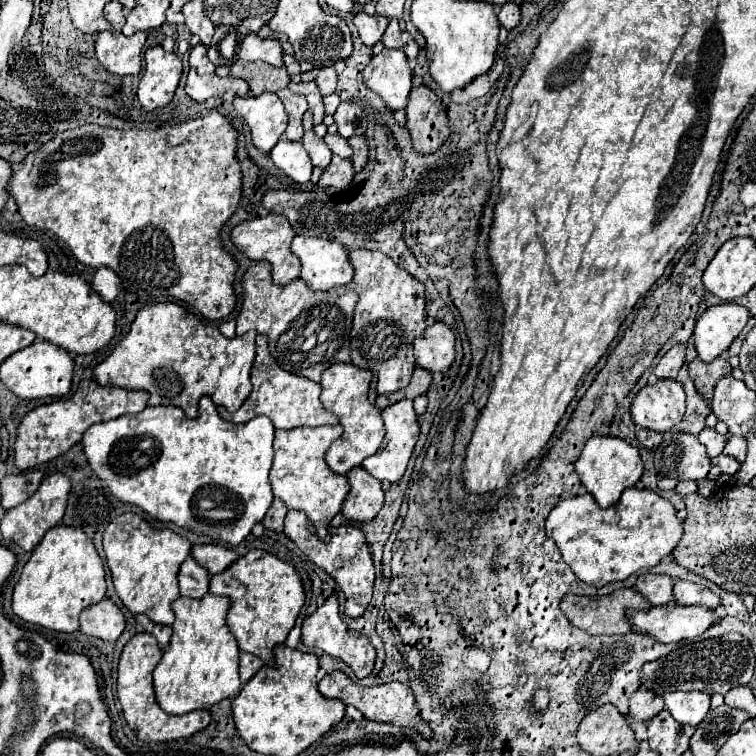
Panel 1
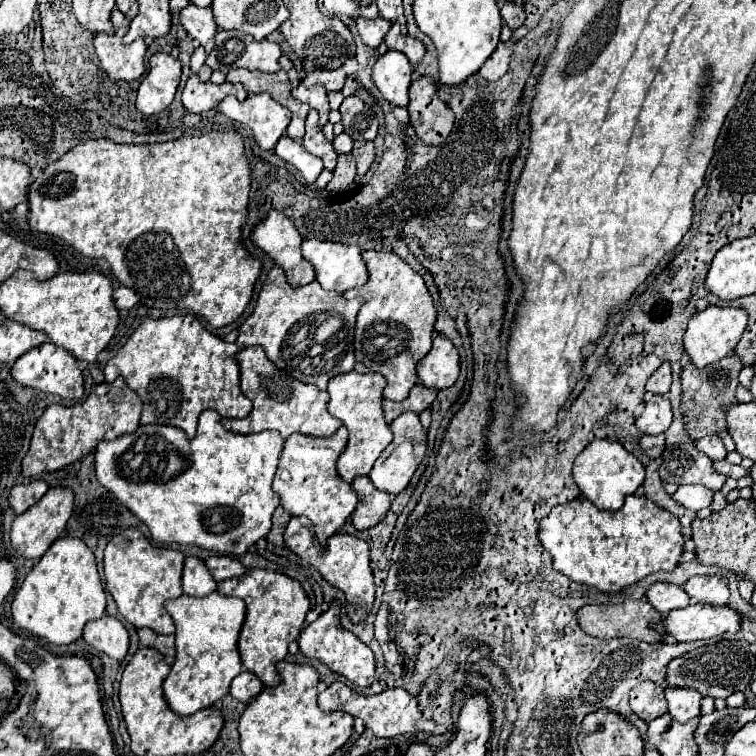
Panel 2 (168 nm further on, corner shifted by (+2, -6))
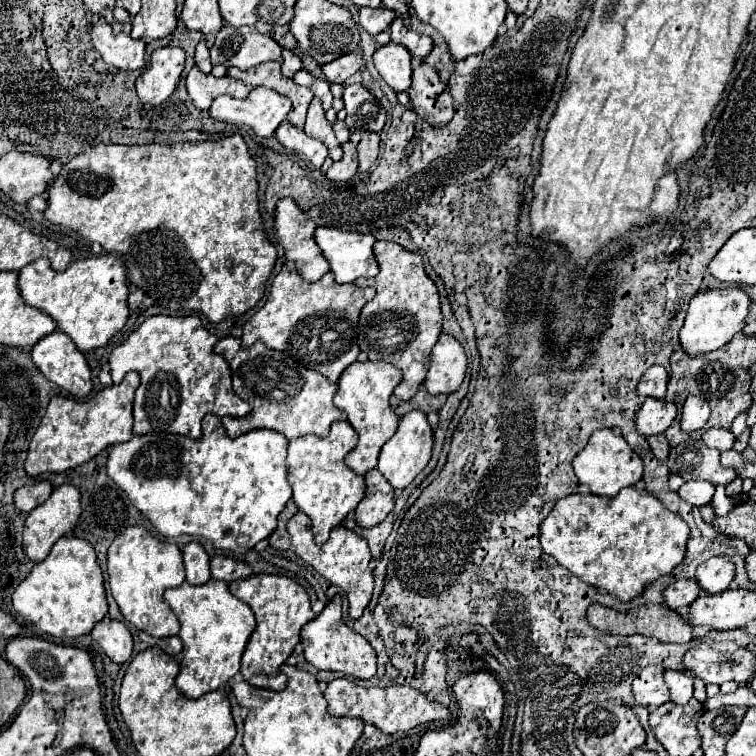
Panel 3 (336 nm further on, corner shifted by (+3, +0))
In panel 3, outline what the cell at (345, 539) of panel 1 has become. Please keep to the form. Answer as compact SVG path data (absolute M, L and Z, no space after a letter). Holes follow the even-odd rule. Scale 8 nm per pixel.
M295 513L287 525L289 535L291 535L291 545L293 551L305 561L309 563L317 573L321 573L331 585L337 585L345 591L347 599L349 599L349 617L351 619L359 619L361 613L365 611L365 607L371 601L371 593L373 593L373 575L369 569L369 561L371 561L371 553L367 547L367 541L359 535L355 535L353 531L345 529L345 527L335 527L329 535L327 545L315 545L313 537L311 537L311 521L305 513Z

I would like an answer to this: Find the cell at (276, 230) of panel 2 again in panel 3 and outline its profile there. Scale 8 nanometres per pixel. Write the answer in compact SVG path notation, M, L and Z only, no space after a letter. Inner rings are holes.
M285 197L277 203L277 215L275 215L275 233L277 233L277 239L281 243L281 247L285 249L285 255L287 259L291 259L299 273L307 279L307 281L317 281L321 279L327 271L329 271L329 263L325 261L319 245L315 243L315 233L317 225L313 219L309 219L309 215L305 215L305 211L299 209L299 205L291 199L291 197Z

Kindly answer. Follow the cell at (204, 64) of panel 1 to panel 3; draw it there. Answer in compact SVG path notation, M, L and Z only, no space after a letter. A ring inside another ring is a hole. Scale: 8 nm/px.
M201 41L197 45L197 51L195 51L195 63L197 67L203 71L203 73L211 73L211 61L209 61L209 49L205 47L205 41Z

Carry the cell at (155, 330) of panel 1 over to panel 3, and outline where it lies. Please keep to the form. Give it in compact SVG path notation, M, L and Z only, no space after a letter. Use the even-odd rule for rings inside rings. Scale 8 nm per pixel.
M155 315L143 321L125 343L113 349L109 359L113 381L121 381L129 371L141 375L133 405L133 435L165 431L201 439L201 419L207 413L217 417L245 417L249 413L249 403L245 403L231 387L227 361L213 351L217 341L219 337L201 327L201 319L195 315Z

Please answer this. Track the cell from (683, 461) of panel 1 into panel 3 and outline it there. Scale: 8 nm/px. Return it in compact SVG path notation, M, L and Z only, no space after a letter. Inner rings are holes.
M687 439L671 449L667 465L671 473L681 475L685 481L705 479L713 485L727 485L737 479L737 473L733 469L721 467L717 449L709 449L703 441L695 439Z

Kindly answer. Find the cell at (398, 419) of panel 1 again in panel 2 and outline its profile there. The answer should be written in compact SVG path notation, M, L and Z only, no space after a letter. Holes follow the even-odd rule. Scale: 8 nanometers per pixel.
M406 411L400 417L396 417L390 423L390 429L394 433L394 439L382 451L382 455L376 459L376 463L374 463L372 471L368 473L368 477L374 483L374 487L378 487L378 489L382 489L386 493L398 495L400 491L406 489L412 473L416 471L418 463L424 459L424 453L426 453L426 431L420 425L420 419L418 419L418 415L414 411Z

